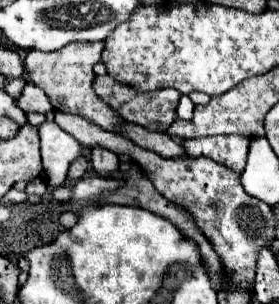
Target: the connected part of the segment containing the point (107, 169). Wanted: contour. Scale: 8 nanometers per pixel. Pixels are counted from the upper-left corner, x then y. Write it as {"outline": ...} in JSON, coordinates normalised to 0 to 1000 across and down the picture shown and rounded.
{"outline":[[[330,487],[330,507],[323,507],[323,539],[330,539],[330,559],[351,572],[351,579],[401,579],[416,559],[423,559],[423,539],[430,539],[430,520],[423,507],[380,493],[380,487]]]}

